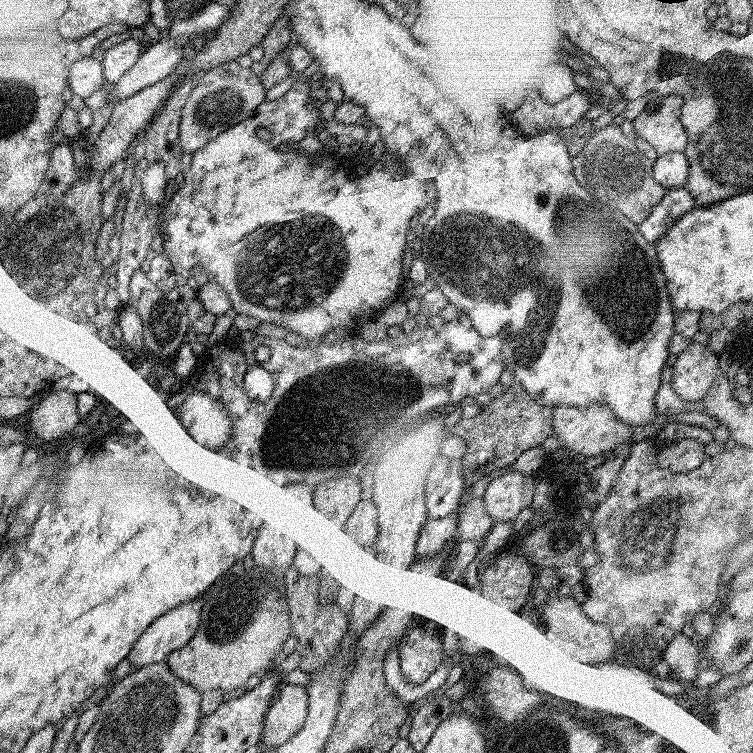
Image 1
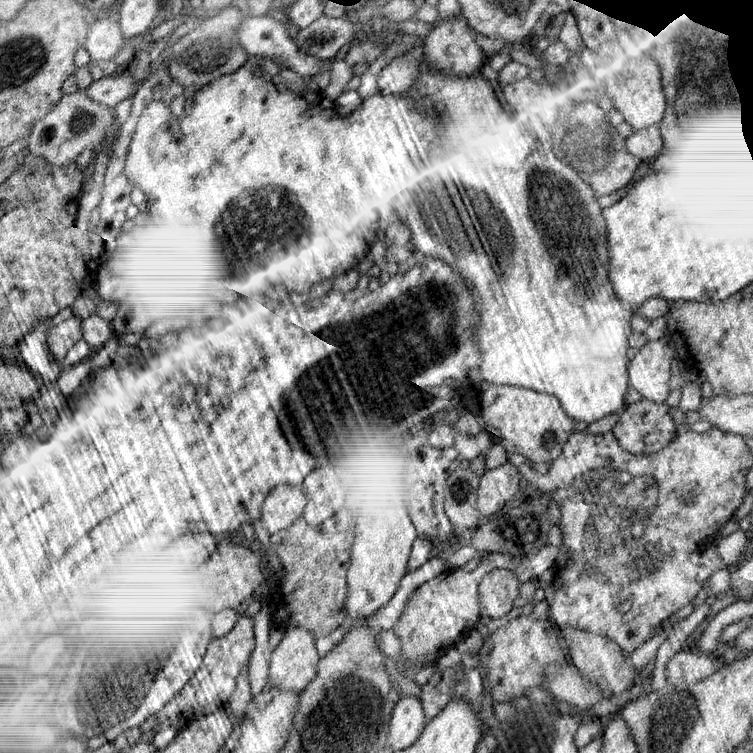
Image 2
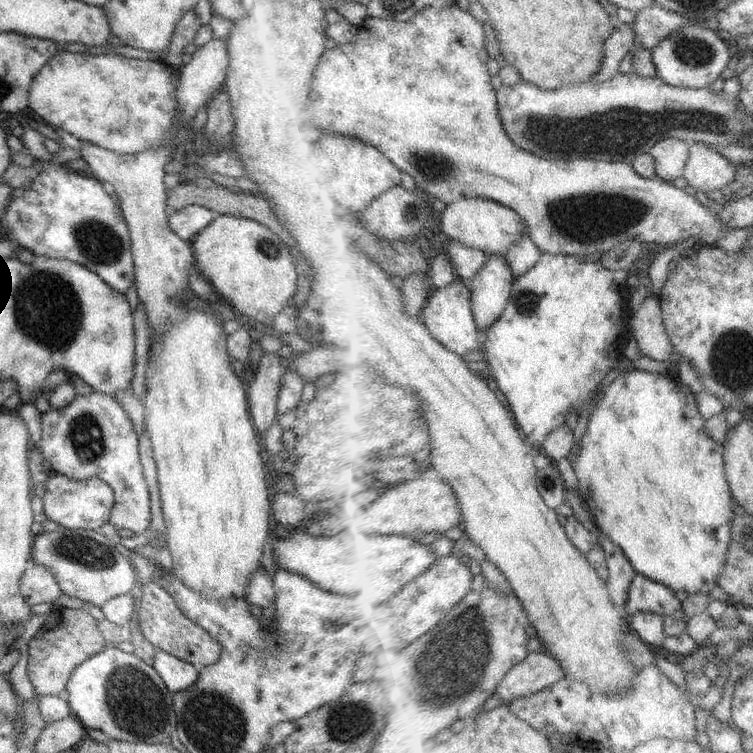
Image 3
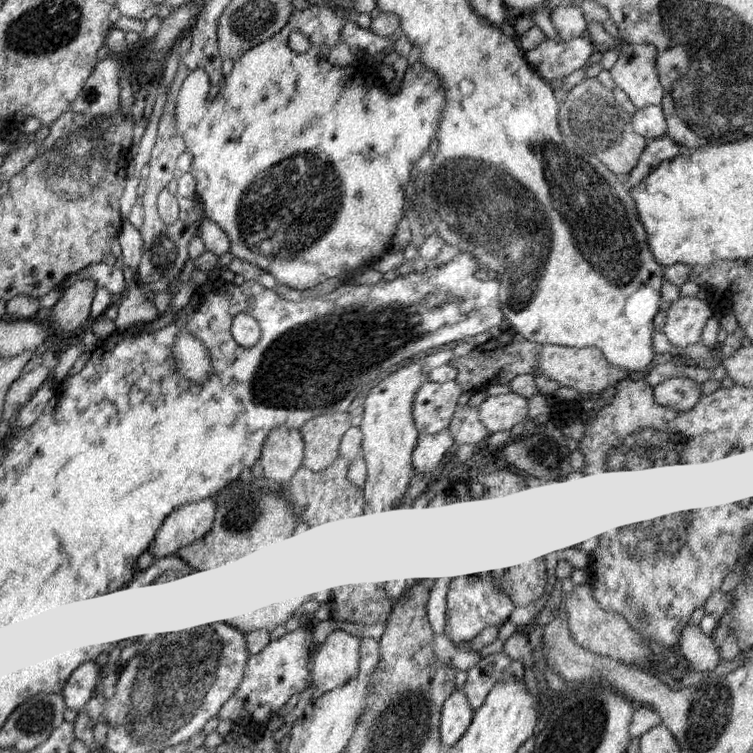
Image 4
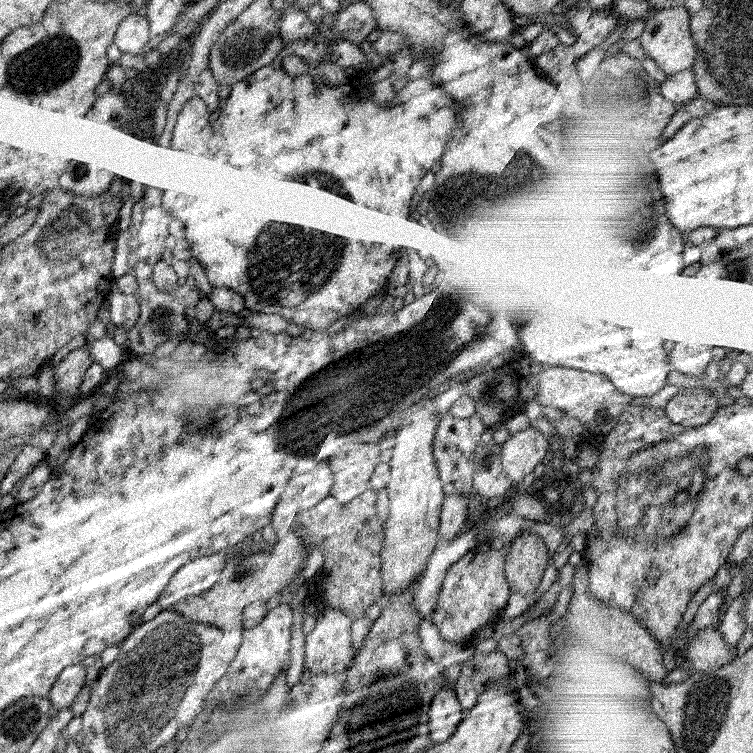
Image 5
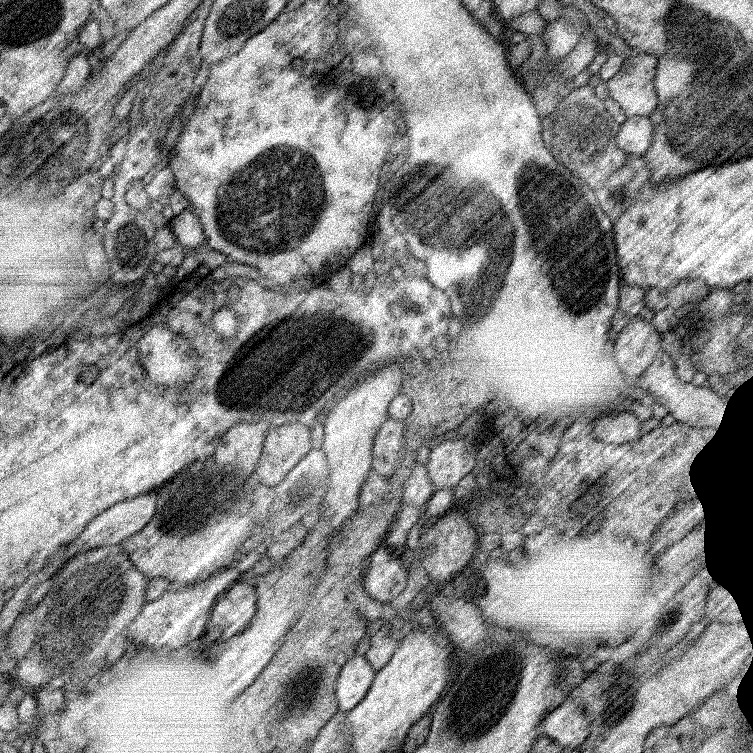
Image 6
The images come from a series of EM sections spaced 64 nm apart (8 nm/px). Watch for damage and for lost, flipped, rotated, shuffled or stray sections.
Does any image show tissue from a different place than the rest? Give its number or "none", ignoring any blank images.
3

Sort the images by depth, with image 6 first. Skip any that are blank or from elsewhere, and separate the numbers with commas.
6, 1, 4, 5, 2

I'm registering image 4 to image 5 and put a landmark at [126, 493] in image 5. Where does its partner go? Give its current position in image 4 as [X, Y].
[122, 421]

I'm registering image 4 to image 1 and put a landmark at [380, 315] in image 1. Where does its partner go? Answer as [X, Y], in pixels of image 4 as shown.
[372, 266]

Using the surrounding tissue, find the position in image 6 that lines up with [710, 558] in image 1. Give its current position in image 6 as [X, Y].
[644, 529]

